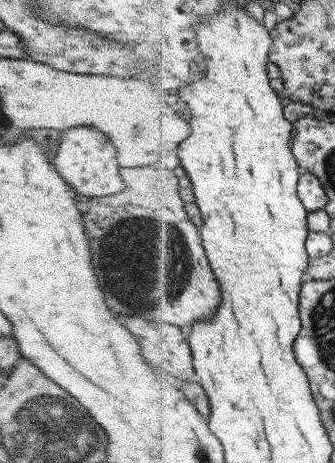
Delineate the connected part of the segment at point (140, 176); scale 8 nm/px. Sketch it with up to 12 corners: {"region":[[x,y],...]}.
{"region":[[121,168],[82,214],[115,315],[176,324],[223,291],[173,170]]}

